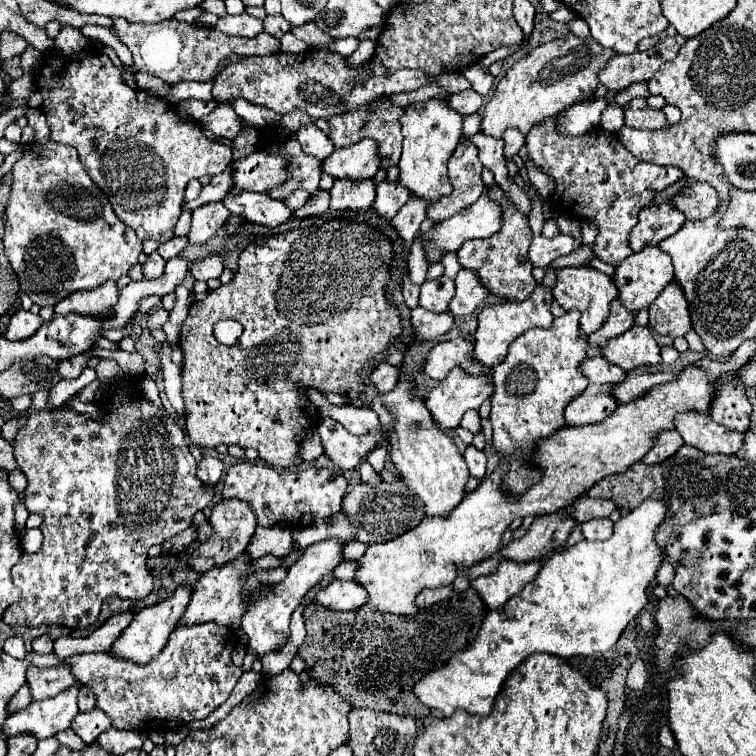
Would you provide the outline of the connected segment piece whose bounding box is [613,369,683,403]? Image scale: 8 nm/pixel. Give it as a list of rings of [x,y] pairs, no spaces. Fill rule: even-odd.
[[[675,369],[675,371],[659,371],[659,373],[642,373],[628,374],[626,378],[617,384],[613,389],[613,396],[617,397],[619,403],[631,403],[635,399],[639,399],[641,395],[645,395],[649,389],[661,385],[661,383],[669,383],[673,381],[683,369]]]

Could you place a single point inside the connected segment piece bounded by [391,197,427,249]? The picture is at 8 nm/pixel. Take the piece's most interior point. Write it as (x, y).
(407, 221)

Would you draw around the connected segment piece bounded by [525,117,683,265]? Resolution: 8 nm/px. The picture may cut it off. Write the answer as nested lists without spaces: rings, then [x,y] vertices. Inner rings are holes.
[[[555,117],[543,119],[525,137],[531,161],[555,177],[555,201],[559,209],[573,219],[589,219],[599,225],[599,237],[593,243],[597,257],[609,265],[621,263],[633,251],[629,247],[629,231],[637,223],[637,213],[651,203],[653,195],[667,189],[683,177],[679,167],[661,167],[637,161],[633,153],[609,131],[593,127],[583,135],[563,135],[557,131]]]

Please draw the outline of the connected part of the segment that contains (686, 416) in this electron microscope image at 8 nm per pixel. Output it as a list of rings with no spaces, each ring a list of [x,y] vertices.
[[[685,411],[677,415],[675,429],[687,445],[693,445],[705,453],[733,455],[741,449],[743,443],[743,433],[715,423],[709,413],[701,415],[699,411]]]

